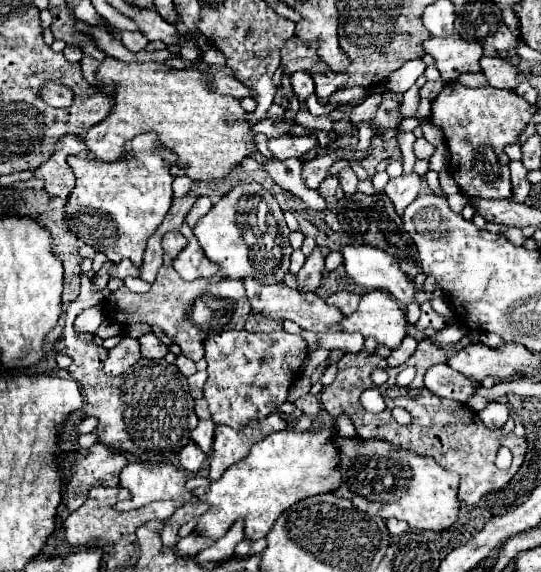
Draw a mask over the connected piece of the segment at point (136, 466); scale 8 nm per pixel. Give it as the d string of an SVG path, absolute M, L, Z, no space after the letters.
M133 461L131 465L127 465L121 475L119 475L119 485L129 489L131 493L131 499L127 501L121 501L115 505L115 509L137 509L137 507L143 507L147 503L153 503L153 501L191 501L193 495L185 489L185 481L187 481L187 473L181 471L179 467L171 465L171 463L157 463L157 465L151 465L151 463L139 463L139 461Z

